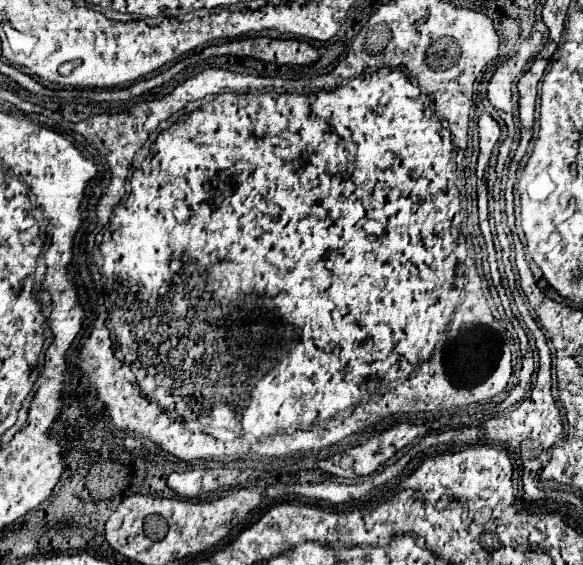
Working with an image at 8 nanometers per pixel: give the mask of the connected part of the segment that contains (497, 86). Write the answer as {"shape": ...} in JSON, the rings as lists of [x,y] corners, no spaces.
{"shape":[[[533,32],[525,42],[521,42],[519,50],[495,70],[495,74],[493,74],[493,78],[489,80],[489,86],[487,86],[487,98],[489,98],[489,102],[493,104],[495,110],[511,114],[513,80],[517,76],[521,76],[521,72],[525,70],[529,60],[541,50],[541,44],[543,44],[541,34]]]}

